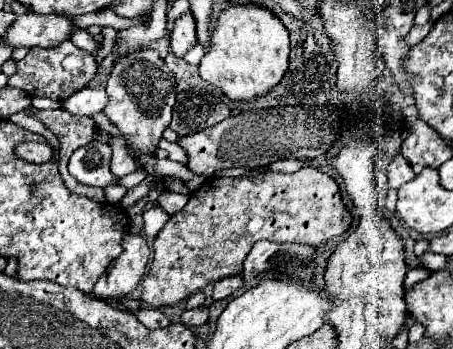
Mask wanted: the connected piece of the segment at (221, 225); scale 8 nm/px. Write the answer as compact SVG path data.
M302 167L296 173L258 173L252 177L210 177L200 189L190 193L182 211L174 213L170 221L160 229L154 241L154 259L148 275L142 281L144 305L160 309L176 305L182 299L202 291L208 283L216 283L224 277L242 275L242 261L250 253L252 245L260 239L278 243L306 243L320 245L336 235L342 235L352 223L350 211L344 207L336 181L312 167Z

